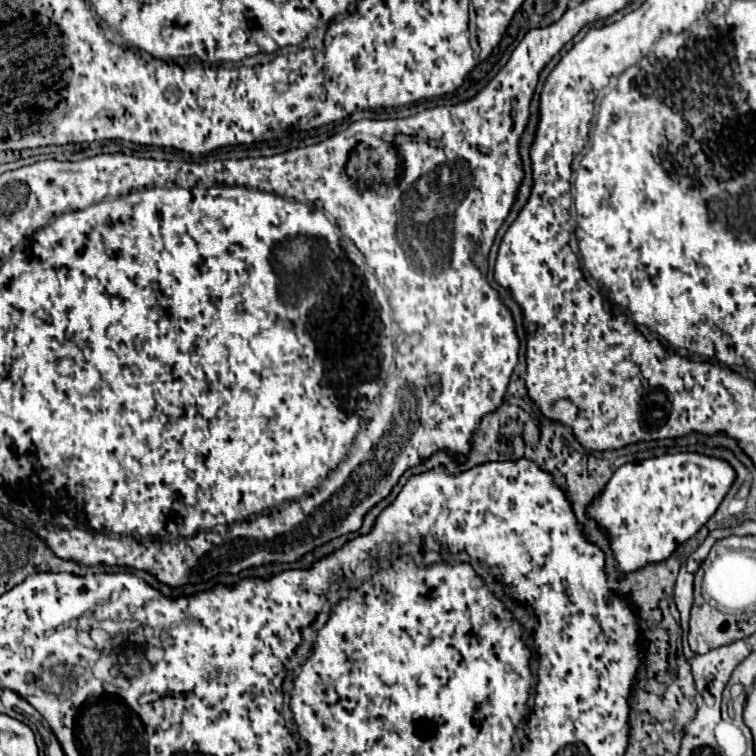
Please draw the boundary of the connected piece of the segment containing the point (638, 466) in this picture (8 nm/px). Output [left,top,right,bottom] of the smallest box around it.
[588,453,736,573]

